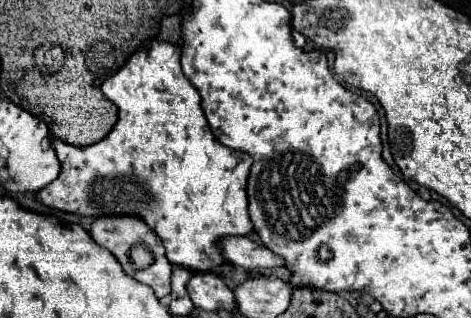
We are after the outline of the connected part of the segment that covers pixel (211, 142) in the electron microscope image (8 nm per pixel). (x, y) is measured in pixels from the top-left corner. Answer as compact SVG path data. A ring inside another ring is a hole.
M149 41L147 47L139 47L101 87L105 97L119 109L115 127L105 139L89 147L73 147L53 139L63 171L51 185L39 191L39 201L61 211L89 217L115 213L139 215L155 233L159 233L167 249L167 259L173 265L207 271L213 265L225 263L219 249L213 245L219 237L247 235L253 229L247 213L245 193L253 159L251 155L233 151L215 139L201 109L201 97L183 75L179 61L181 49L171 43Z

